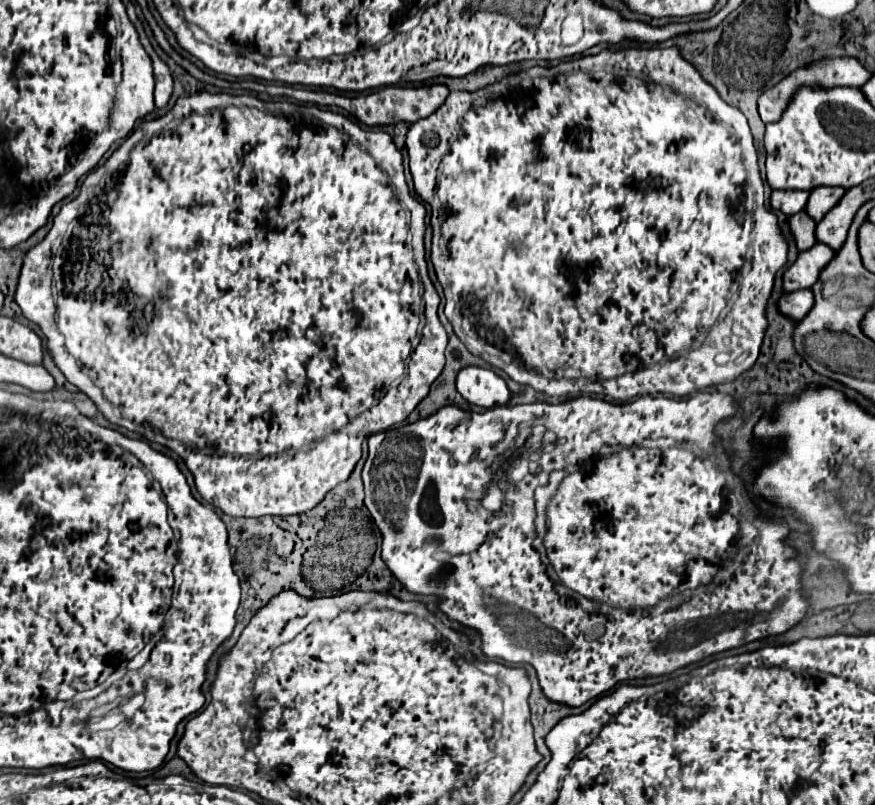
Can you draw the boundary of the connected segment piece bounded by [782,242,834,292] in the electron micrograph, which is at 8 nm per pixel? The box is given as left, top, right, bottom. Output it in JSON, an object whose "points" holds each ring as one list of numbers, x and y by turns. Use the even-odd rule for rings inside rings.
{"points":[[816,242,808,250,800,252,796,262,790,268,786,268,786,272,782,276,784,292,810,288,818,280,820,270,832,260,832,256,834,256,834,250,820,242]]}

